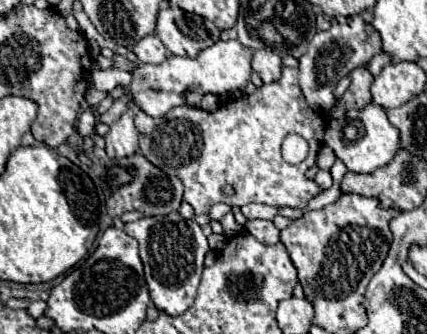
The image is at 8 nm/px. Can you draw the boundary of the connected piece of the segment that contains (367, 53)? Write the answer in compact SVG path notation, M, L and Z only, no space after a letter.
M349 16L343 24L337 22L327 32L317 32L307 54L299 60L299 82L307 104L317 112L327 112L337 102L333 94L337 82L359 64L367 64L379 52L381 42L377 42L377 32L361 16Z

